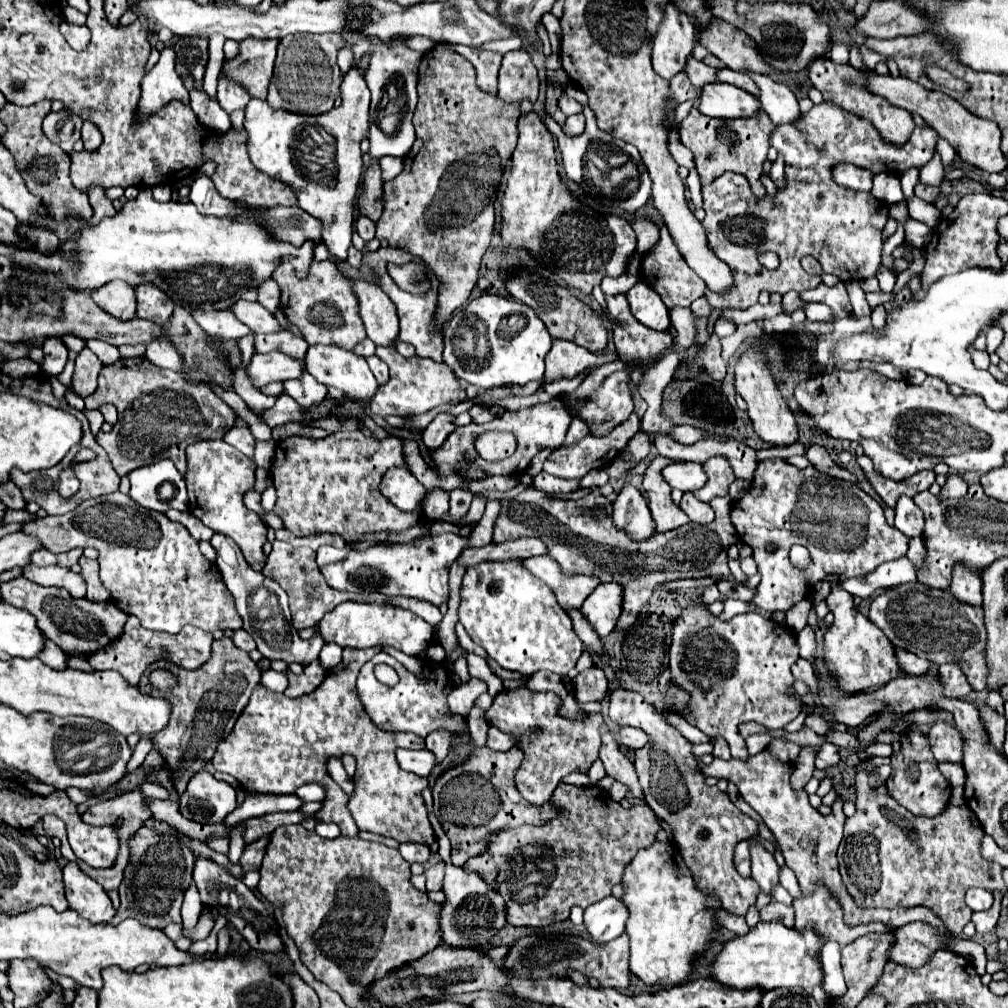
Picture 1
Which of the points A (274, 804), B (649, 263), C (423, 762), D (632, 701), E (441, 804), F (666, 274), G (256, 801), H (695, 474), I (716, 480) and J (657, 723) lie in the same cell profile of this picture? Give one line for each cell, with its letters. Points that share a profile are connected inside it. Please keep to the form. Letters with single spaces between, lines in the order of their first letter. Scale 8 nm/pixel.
A G
B F
C
D J
E
H
I

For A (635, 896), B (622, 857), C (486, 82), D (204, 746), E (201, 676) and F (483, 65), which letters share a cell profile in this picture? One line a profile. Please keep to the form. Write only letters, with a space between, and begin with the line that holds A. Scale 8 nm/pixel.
A
B
C F
D E

